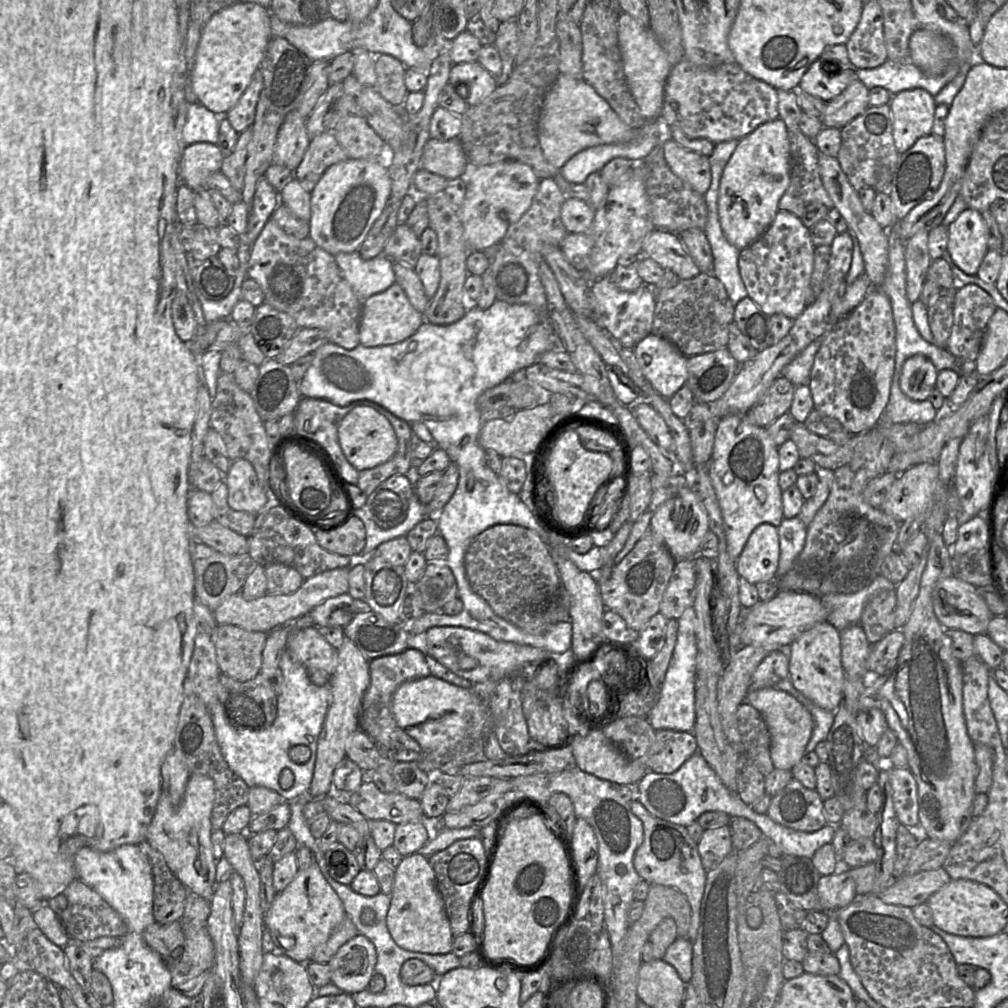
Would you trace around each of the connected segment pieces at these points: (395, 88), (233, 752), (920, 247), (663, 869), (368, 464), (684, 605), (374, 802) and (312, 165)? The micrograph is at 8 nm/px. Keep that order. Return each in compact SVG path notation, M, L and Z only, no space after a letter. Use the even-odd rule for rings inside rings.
M381 54L375 57L376 88L394 107L401 107L408 94L405 85L406 67L397 58Z
M287 649L281 655L279 668L283 674L283 683L281 692L277 695L277 716L269 728L256 731L234 728L225 717L223 706L218 698L210 703L208 710L222 755L231 770L241 777L250 788L254 786L266 787L276 791L283 798L283 801L293 801L308 797L316 760L317 741L331 703L331 687L330 683L323 686L313 684L308 679L306 668L294 660ZM296 745L304 745L310 749L310 758L307 762L297 764L290 759L289 750ZM284 769L291 770L294 775L294 783L289 789L283 789L279 783L281 772Z
M917 233L906 243L906 296L911 304L920 299L932 262L928 250L928 233Z
M632 800L631 809L632 812L643 822L644 830L643 842L637 848L634 855L634 867L642 880L645 880L649 884L670 886L678 889L686 896L691 906L691 924L688 930L687 937L682 938L687 938L691 942L694 942L697 937L700 924L700 908L702 897L704 894L707 873L702 865L702 861L698 852L698 844L694 842L690 837L687 826L675 824L654 816L639 800Z
M369 405L354 407L340 422L338 440L348 462L358 471L374 468L391 459L398 442L389 420Z
M695 560L676 561L672 576L663 594L659 612L667 620L678 620L687 608L693 607L695 586Z
M370 779L351 793L349 803L369 821L390 821L396 825L425 821L419 800L397 791L383 793Z
M325 132L310 140L301 163L293 172L294 179L311 193L330 166L346 159L348 156L333 132Z

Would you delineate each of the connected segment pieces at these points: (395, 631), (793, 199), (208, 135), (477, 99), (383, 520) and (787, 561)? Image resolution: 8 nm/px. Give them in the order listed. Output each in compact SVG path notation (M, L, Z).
M373 611L357 612L343 632L369 660L399 654L409 647L404 625L390 623Z
M800 128L788 130L791 152L791 181L778 208L801 217L807 205L813 202L824 204L829 210L834 207L833 201L823 186L818 162L818 149L814 141L805 136Z
M199 103L188 104L186 123L182 130L184 145L194 143L217 144L221 117Z
M477 61L453 64L448 83L455 87L467 85L468 97L464 100L469 107L484 101L497 88L496 77Z
M394 475L367 496L366 507L372 519L383 529L394 528L407 517L414 486L406 475Z
M798 516L784 518L777 531L779 535L780 557L776 576L780 579L791 569L794 561L803 550L807 526Z

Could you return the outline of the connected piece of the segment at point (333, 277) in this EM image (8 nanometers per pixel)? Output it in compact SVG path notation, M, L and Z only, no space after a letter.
M270 218L247 253L247 277L261 287L265 301L289 314L299 328L317 328L326 332L329 342L347 350L360 345L360 298L343 278L335 256L329 254L308 236L298 239L286 234Z

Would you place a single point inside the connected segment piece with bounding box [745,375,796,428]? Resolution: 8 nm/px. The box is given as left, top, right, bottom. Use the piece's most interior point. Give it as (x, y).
(776, 401)

